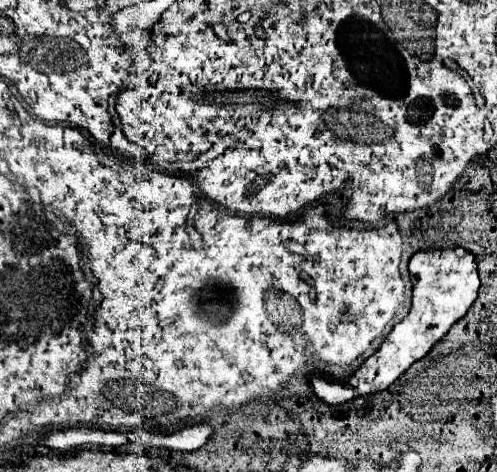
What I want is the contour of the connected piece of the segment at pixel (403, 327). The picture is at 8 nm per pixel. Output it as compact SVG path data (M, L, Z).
M457 247L457 249L435 249L435 251L417 251L409 261L409 273L413 281L413 305L409 315L393 327L393 331L385 337L383 345L377 353L363 361L363 365L343 383L329 383L321 375L311 377L313 391L329 405L347 403L359 395L369 395L375 391L387 389L393 381L397 381L415 361L423 359L429 349L441 341L447 331L469 311L469 307L477 299L479 291L479 275L475 257Z

